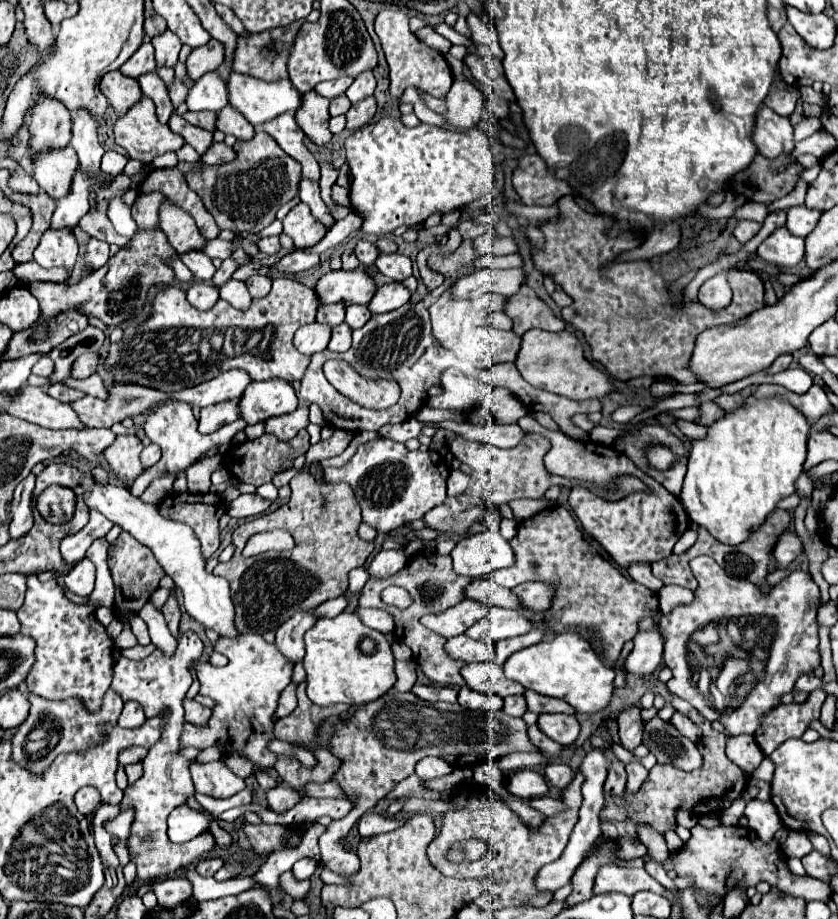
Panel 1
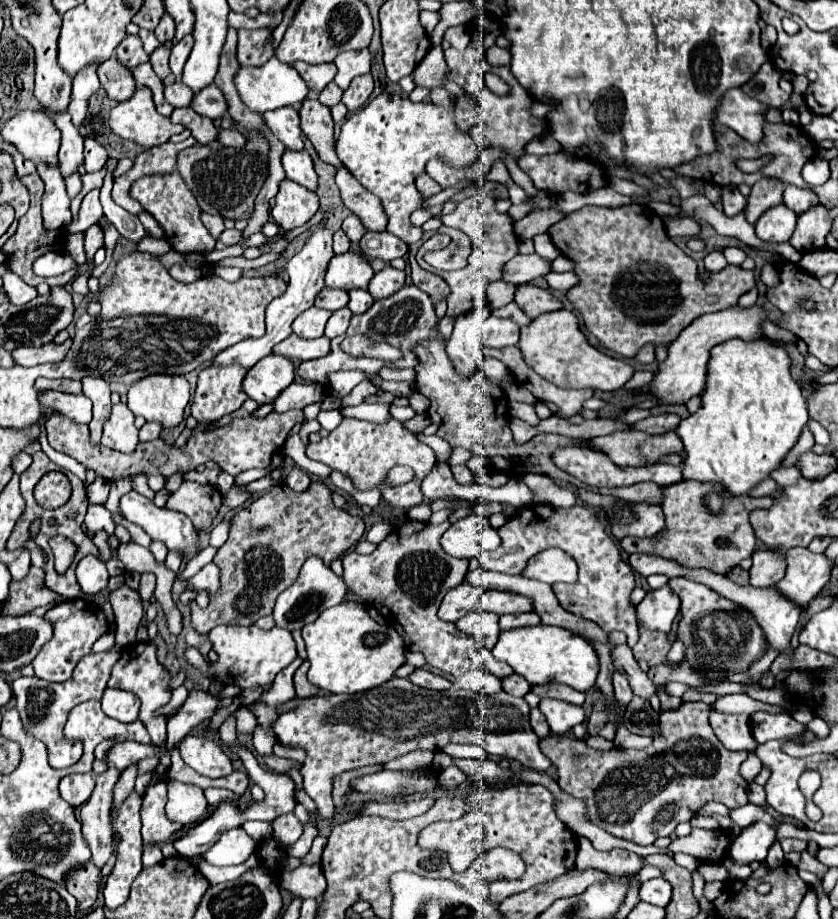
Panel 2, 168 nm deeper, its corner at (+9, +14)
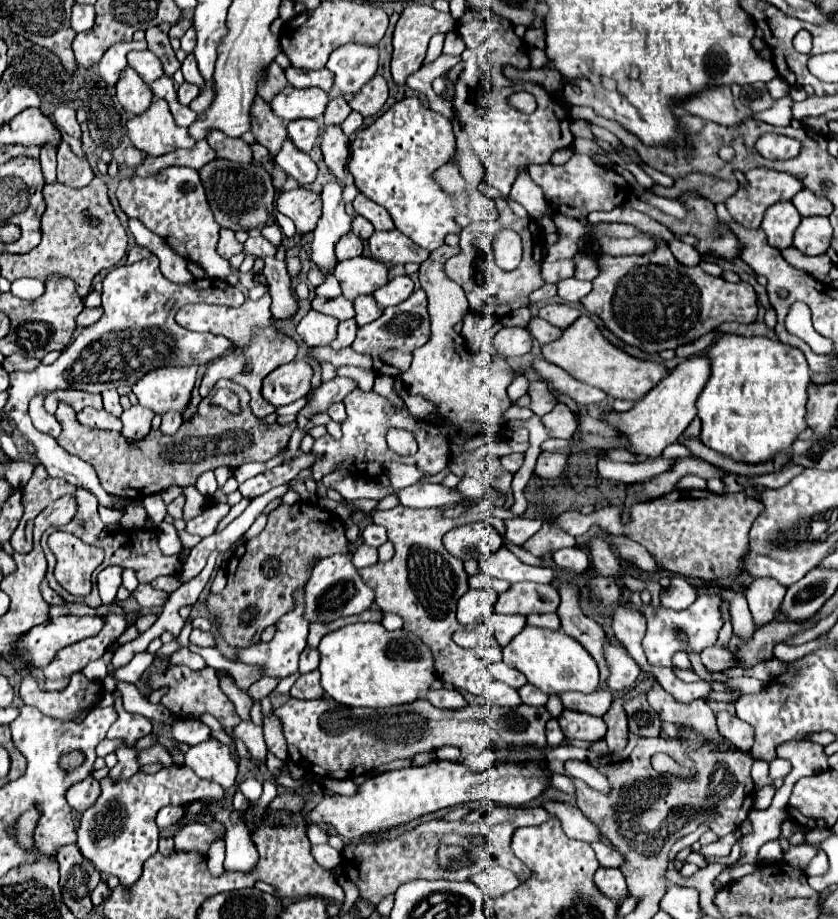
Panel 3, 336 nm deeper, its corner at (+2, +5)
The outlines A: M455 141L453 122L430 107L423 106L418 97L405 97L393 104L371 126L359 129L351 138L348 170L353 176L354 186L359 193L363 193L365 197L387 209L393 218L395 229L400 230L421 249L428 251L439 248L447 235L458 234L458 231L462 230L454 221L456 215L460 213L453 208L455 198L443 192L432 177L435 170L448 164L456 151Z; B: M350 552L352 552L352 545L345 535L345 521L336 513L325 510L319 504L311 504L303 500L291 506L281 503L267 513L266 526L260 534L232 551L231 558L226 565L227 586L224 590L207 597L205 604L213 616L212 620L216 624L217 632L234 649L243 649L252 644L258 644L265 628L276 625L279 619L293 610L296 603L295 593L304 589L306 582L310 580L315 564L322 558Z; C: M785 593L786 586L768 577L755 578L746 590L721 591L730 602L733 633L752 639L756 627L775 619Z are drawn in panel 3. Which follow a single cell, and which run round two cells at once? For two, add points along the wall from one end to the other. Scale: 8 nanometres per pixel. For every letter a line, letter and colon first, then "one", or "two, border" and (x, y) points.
A: one
B: one
C: two, border (743, 590), (752, 621), (756, 626)

